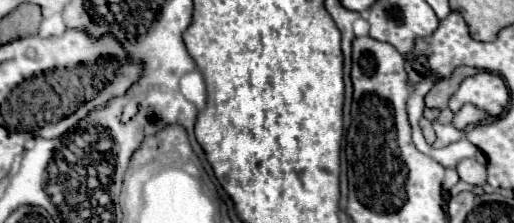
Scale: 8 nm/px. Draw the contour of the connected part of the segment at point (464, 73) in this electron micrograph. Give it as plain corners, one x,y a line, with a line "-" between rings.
457,67
449,77
441,79
427,95
425,95
425,107
437,107
437,109
445,109
449,103
449,97
455,93
455,89
459,87
459,83
473,75
471,67

